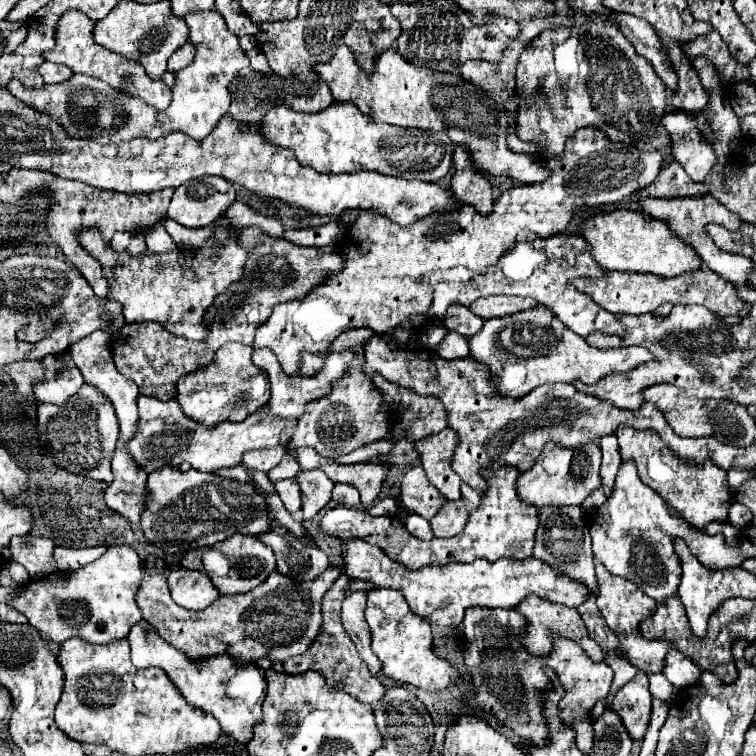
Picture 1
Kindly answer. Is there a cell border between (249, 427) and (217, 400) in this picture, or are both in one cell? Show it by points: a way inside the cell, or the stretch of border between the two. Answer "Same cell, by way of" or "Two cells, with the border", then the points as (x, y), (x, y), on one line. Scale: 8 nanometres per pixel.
Two cells, with the border (205, 426), (217, 426), (223, 421), (241, 422), (252, 412), (267, 406)

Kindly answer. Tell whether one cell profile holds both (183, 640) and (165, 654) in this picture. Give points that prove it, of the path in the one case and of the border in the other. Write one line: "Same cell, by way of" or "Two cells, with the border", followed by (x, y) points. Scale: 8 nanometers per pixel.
Two cells, with the border (143, 619), (152, 624), (158, 631), (158, 634), (168, 644), (184, 652), (189, 659), (209, 659), (210, 656), (219, 655), (230, 655), (235, 659)

